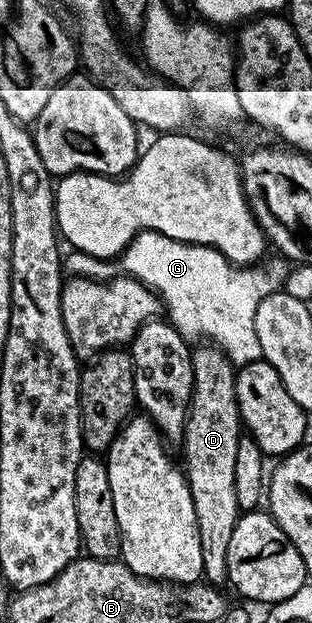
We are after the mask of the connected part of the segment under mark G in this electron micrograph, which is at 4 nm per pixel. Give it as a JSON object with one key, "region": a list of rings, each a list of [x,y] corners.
{"region":[[[141,231],[117,257],[119,271],[133,279],[140,279],[159,296],[165,308],[166,318],[188,341],[210,341],[236,365],[257,363],[263,359],[261,341],[257,341],[257,305],[274,291],[286,288],[292,262],[282,257],[264,258],[250,265],[229,262],[216,247],[200,243],[182,243],[173,237],[165,237],[156,231]]]}

